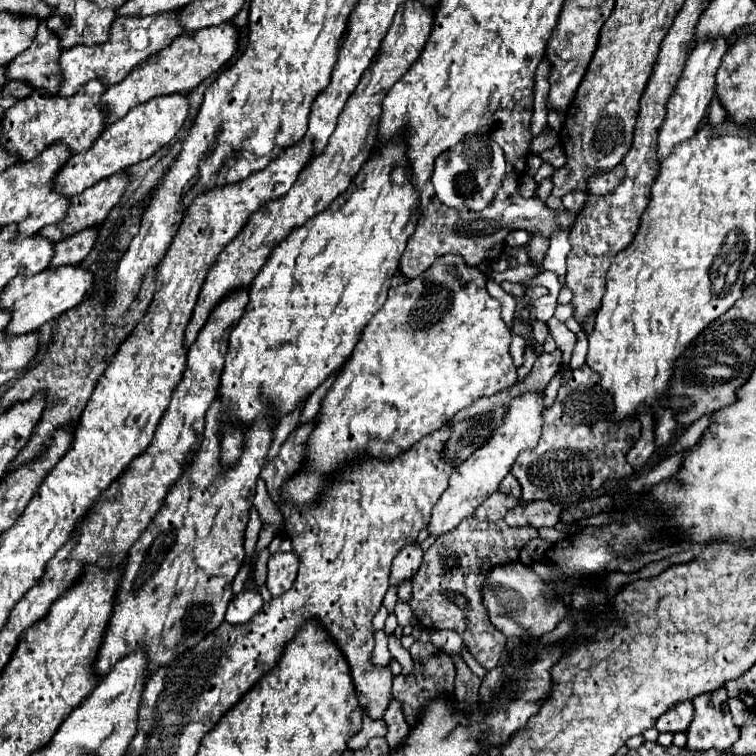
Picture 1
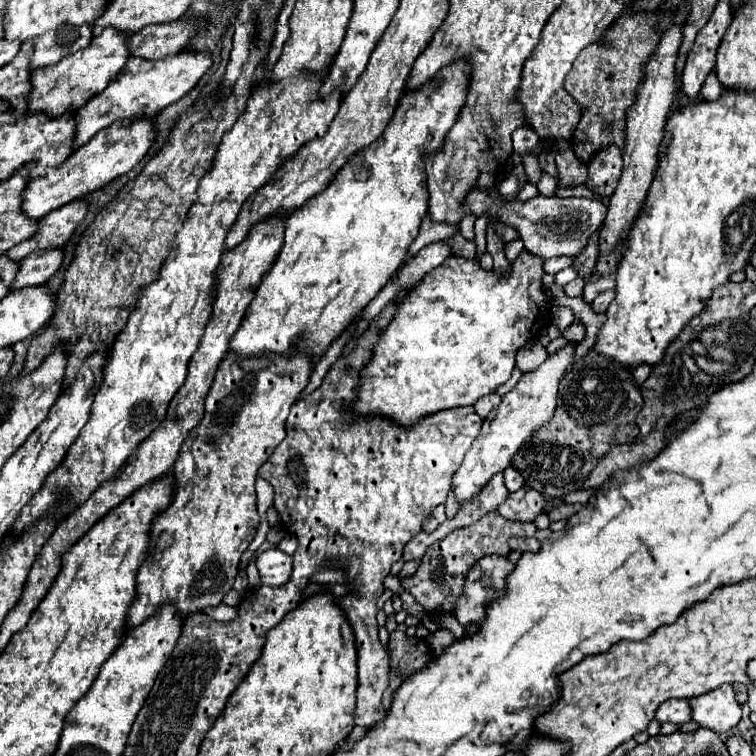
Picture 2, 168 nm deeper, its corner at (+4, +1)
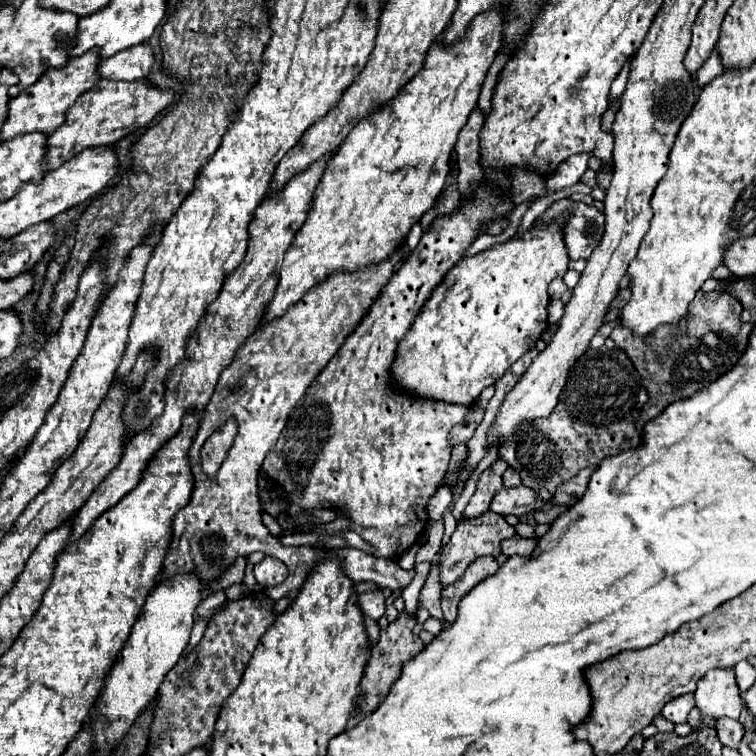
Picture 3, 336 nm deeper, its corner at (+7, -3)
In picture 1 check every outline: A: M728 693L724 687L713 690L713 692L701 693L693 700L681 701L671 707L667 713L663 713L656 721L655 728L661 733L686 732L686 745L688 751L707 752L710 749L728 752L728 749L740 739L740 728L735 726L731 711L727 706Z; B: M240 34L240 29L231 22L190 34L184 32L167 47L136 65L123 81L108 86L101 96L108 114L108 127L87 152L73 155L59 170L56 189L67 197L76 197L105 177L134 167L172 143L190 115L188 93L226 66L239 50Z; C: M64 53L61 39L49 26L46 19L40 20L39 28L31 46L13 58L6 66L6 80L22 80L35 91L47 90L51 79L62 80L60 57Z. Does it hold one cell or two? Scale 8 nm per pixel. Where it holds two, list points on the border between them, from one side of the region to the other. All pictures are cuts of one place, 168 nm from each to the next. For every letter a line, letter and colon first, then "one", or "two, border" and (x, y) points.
A: two, border (692, 700), (693, 718), (686, 731)
B: two, border (187, 94), (175, 91), (152, 97), (133, 106), (123, 116), (108, 124)
C: one

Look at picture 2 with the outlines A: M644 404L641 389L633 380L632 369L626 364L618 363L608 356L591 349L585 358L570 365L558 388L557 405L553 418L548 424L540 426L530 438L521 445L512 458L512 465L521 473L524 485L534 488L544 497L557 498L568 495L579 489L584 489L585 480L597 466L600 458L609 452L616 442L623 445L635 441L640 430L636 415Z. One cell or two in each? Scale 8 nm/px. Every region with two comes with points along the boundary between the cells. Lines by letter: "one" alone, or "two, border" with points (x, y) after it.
A: one

